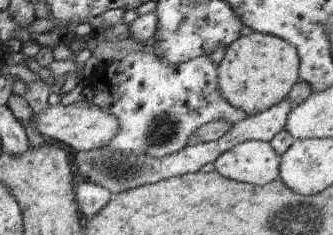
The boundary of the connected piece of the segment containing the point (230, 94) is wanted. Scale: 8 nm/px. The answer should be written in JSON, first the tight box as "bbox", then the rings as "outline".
{"bbox":[217,32,299,117],"outline":[[[253,32],[248,36],[238,38],[227,46],[224,58],[217,66],[218,88],[222,98],[225,98],[234,108],[240,108],[251,117],[285,99],[294,84],[298,82],[299,68],[299,56],[292,44],[272,35]]]}

